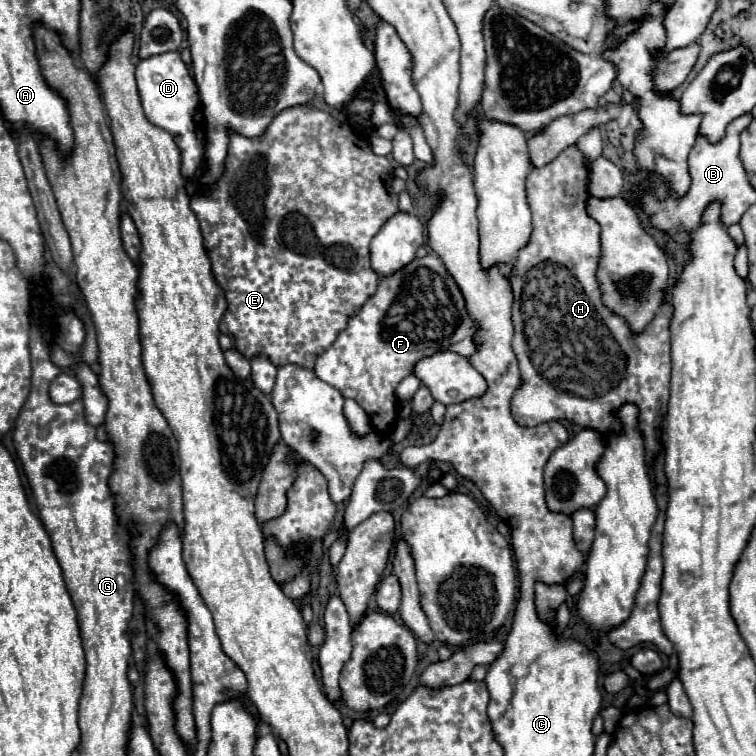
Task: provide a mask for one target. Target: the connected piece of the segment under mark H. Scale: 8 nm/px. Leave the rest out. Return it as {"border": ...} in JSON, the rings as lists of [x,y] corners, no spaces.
{"border":[[[569,147],[553,163],[541,169],[533,167],[527,177],[527,203],[533,213],[533,233],[529,245],[519,251],[511,275],[515,297],[513,345],[521,371],[521,387],[515,391],[515,399],[511,399],[511,411],[515,421],[525,427],[545,421],[571,419],[573,423],[585,429],[595,429],[607,437],[609,433],[621,433],[621,423],[613,411],[625,403],[633,403],[639,407],[637,427],[645,441],[645,455],[649,459],[661,451],[661,421],[669,401],[669,323],[673,317],[673,307],[663,301],[653,321],[641,333],[633,333],[621,315],[615,315],[603,305],[597,283],[597,267],[601,257],[599,223],[585,211],[585,203],[589,199],[589,169],[583,161],[585,159],[577,147]]]}

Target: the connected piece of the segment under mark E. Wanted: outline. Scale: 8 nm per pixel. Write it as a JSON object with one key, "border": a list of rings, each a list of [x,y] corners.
{"border":[[[297,105],[281,111],[273,117],[269,127],[259,137],[243,137],[235,131],[229,133],[229,149],[225,157],[225,171],[219,181],[209,187],[203,187],[197,195],[191,197],[191,209],[197,215],[205,239],[205,247],[209,259],[213,263],[213,275],[217,283],[225,289],[227,311],[221,319],[221,333],[235,339],[235,349],[247,359],[255,355],[267,355],[273,365],[281,367],[287,363],[313,369],[317,357],[337,339],[337,335],[345,329],[351,315],[355,315],[363,303],[377,291],[379,277],[369,265],[369,243],[379,233],[379,229],[397,213],[397,195],[391,191],[393,181],[393,165],[387,157],[379,157],[371,151],[369,143],[353,131],[347,121],[335,119],[327,111],[319,111],[313,105]]]}

